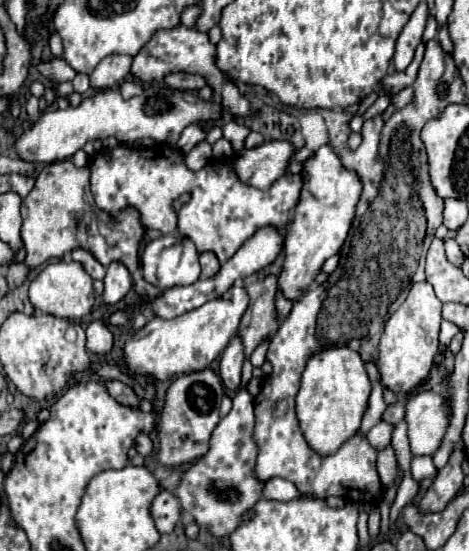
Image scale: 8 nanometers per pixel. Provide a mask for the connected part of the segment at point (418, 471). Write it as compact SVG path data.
M415 457L411 461L411 471L413 471L413 477L417 481L421 481L421 479L433 479L435 473L437 473L431 457Z

